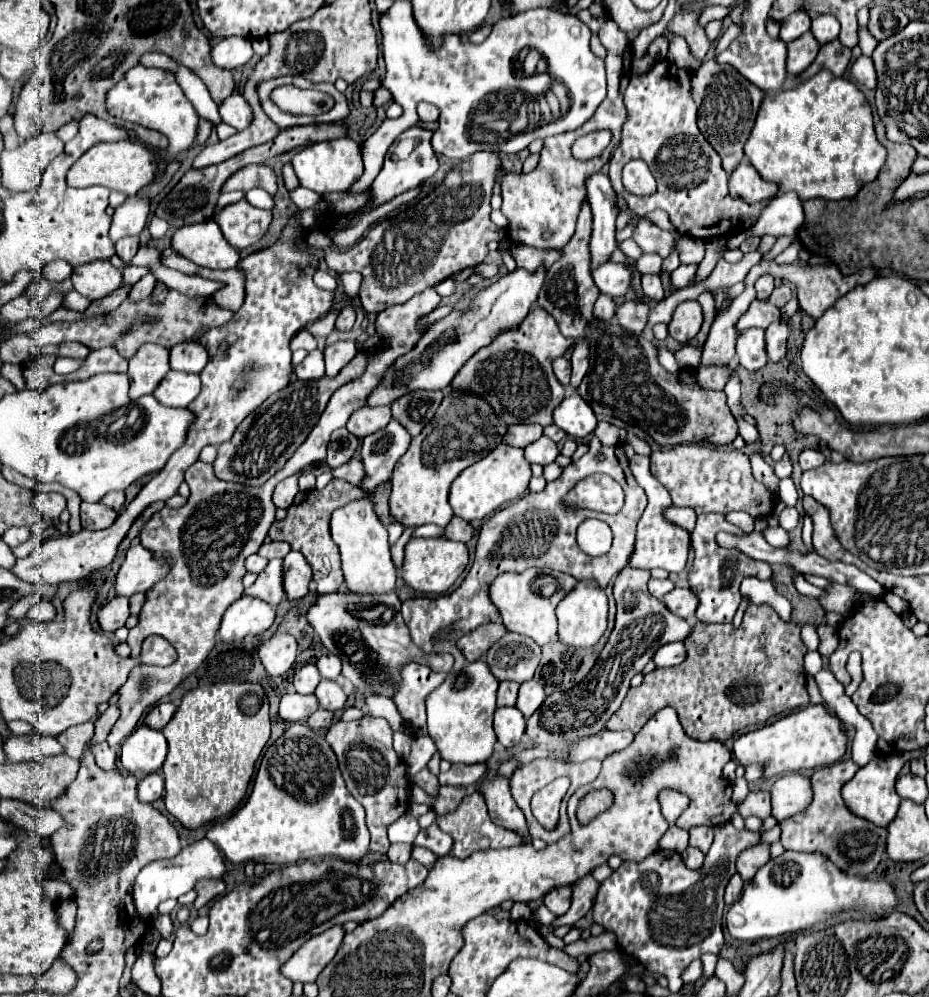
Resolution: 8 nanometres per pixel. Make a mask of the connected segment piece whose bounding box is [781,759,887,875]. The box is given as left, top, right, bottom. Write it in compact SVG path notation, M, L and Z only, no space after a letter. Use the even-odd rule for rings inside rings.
M837 761L835 765L827 765L821 769L815 769L811 775L811 789L813 789L813 801L803 811L795 813L789 819L781 821L781 843L789 851L819 851L827 855L839 869L851 875L871 875L883 853L885 853L885 839L887 829L877 827L875 823L857 817L849 811L841 797L841 787L859 771L859 765L855 761Z

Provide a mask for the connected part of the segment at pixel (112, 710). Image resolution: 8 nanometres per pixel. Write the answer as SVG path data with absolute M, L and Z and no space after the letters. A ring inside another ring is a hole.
M117 705L115 707L109 707L97 721L95 721L95 735L91 739L91 743L99 743L99 741L105 741L111 727L115 725L115 721L119 719L119 709Z

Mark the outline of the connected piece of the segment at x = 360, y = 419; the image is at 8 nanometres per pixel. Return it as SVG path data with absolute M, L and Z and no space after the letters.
M365 405L349 417L347 429L355 437L363 439L363 437L383 429L389 421L391 421L391 409L389 407L369 407L369 405Z

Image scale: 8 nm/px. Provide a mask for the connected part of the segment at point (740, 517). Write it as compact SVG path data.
M729 513L727 519L731 523L735 523L739 529L743 529L745 533L751 533L753 531L753 519L747 517L747 513Z

